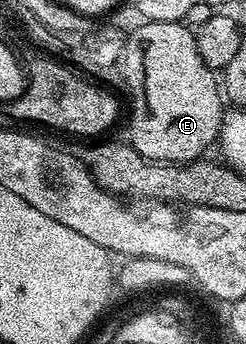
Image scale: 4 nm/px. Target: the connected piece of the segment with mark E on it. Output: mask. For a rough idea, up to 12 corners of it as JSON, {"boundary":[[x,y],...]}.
{"boundary":[[142,22],[120,69],[146,160],[215,147],[224,93],[182,22]]}

